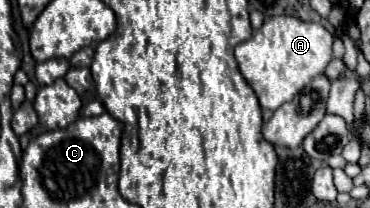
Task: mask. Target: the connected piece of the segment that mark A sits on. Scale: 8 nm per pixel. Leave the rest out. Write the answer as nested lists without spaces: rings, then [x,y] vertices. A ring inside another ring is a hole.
[[[272,16],[250,40],[236,46],[234,56],[242,76],[256,92],[260,106],[276,110],[326,70],[332,60],[332,40],[332,34],[322,24],[304,22],[294,16]]]

